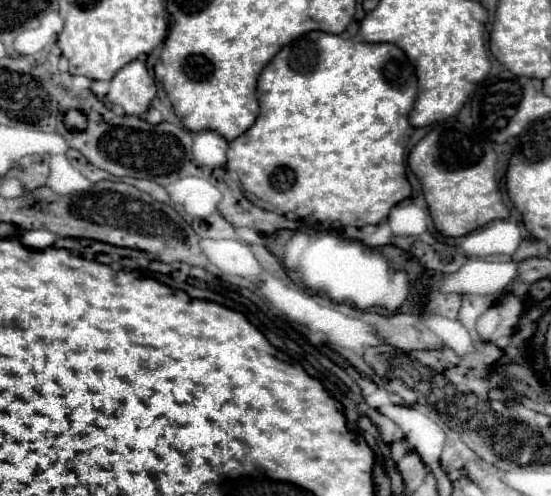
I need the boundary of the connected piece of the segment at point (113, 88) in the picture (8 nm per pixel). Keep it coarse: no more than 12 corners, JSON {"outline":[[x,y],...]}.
{"outline":[[144,61],[122,67],[108,101],[126,115],[148,111],[156,83]]}

